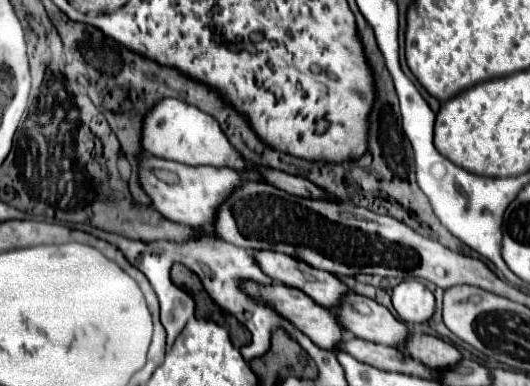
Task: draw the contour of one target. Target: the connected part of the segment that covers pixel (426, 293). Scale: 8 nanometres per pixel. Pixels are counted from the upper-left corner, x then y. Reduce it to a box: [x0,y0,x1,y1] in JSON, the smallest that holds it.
[393,279,435,323]

